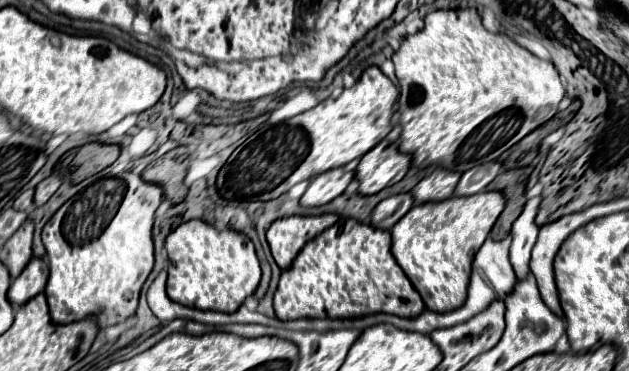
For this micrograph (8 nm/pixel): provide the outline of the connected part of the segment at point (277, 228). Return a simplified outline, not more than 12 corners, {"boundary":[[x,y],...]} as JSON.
{"boundary":[[336,213],[276,219],[266,237],[280,269],[338,221]]}

